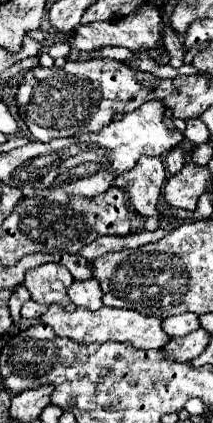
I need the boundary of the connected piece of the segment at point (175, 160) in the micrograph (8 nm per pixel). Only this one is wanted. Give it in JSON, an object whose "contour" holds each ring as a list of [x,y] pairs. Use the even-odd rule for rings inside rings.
{"contour":[[[181,147],[171,149],[171,151],[165,155],[165,165],[167,165],[167,169],[169,169],[171,175],[175,175],[177,171],[181,171],[183,165],[185,165],[185,151],[183,151]]]}

